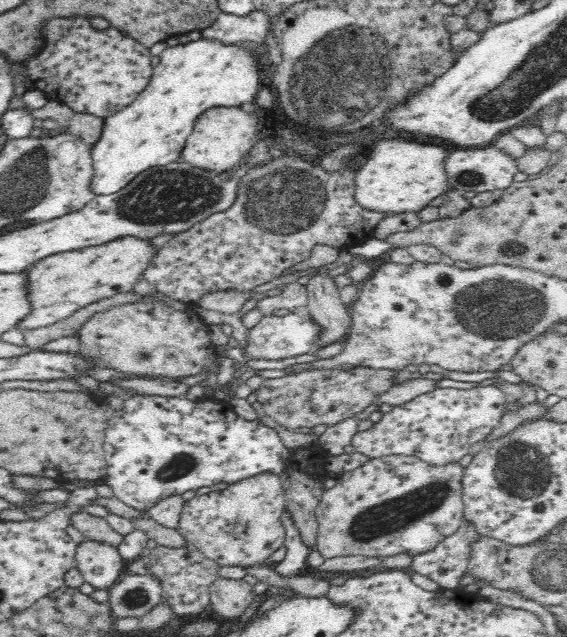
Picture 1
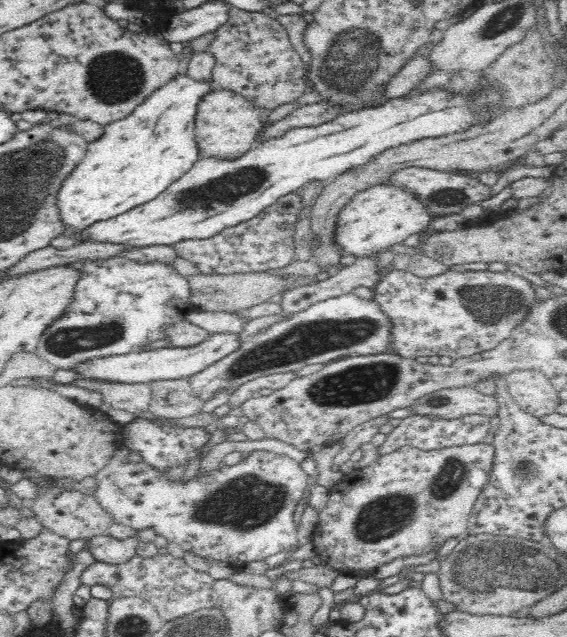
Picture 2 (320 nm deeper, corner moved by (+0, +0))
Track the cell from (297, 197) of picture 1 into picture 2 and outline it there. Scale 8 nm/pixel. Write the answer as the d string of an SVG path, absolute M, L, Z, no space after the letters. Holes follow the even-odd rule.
M288 194L280 198L276 206L268 206L268 210L246 222L221 230L210 238L184 240L173 247L177 256L194 262L203 274L262 273L269 268L282 268L296 259L293 235L294 222L298 218L296 212L300 210L300 206L300 196Z

